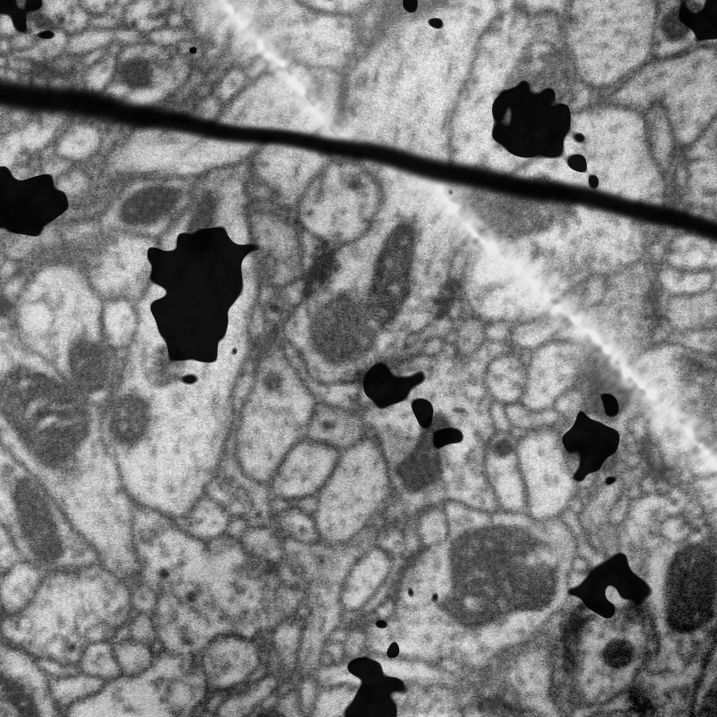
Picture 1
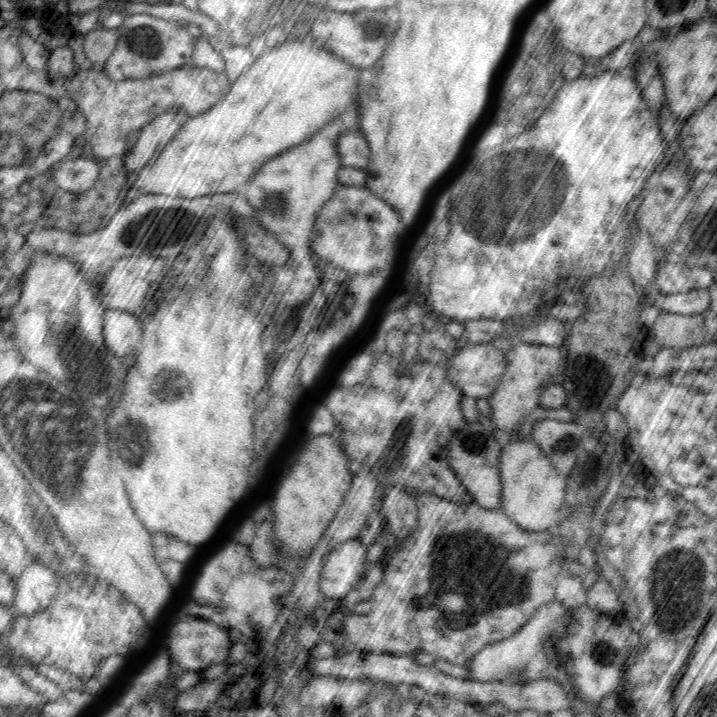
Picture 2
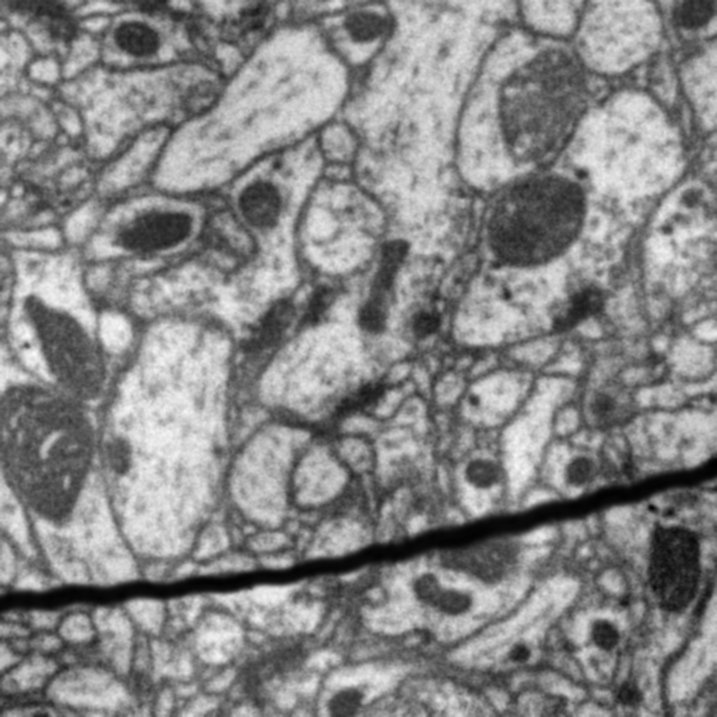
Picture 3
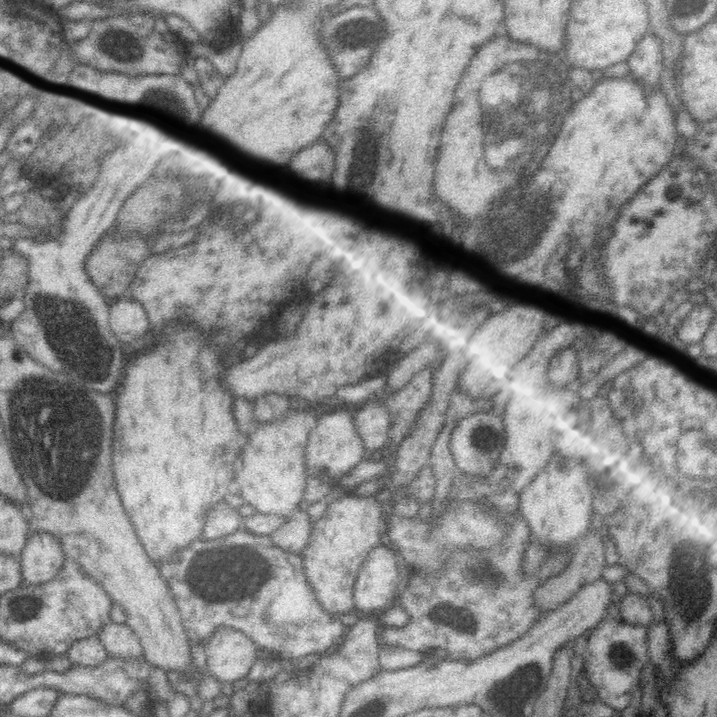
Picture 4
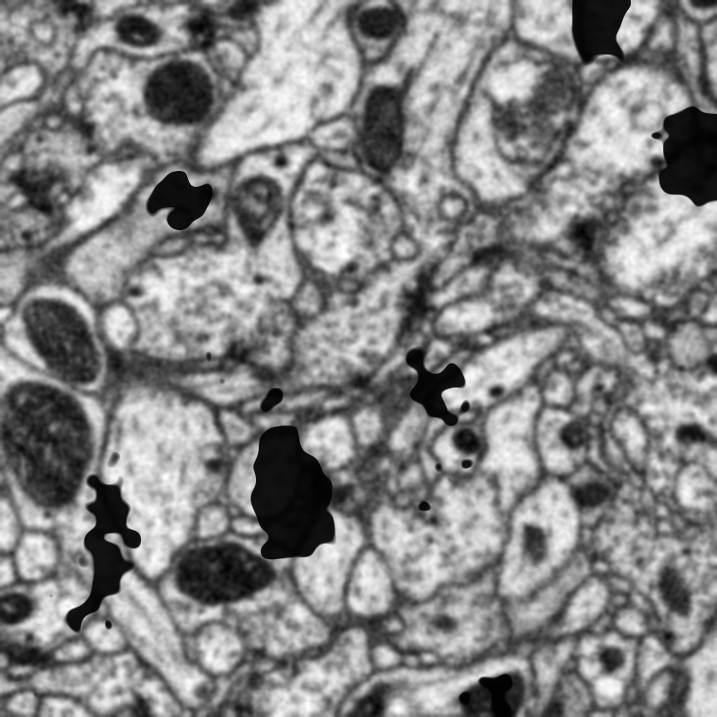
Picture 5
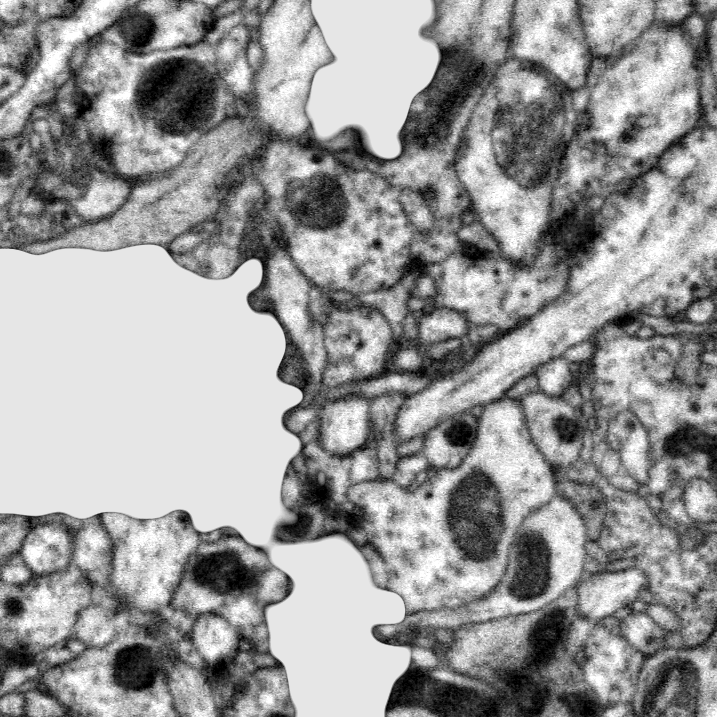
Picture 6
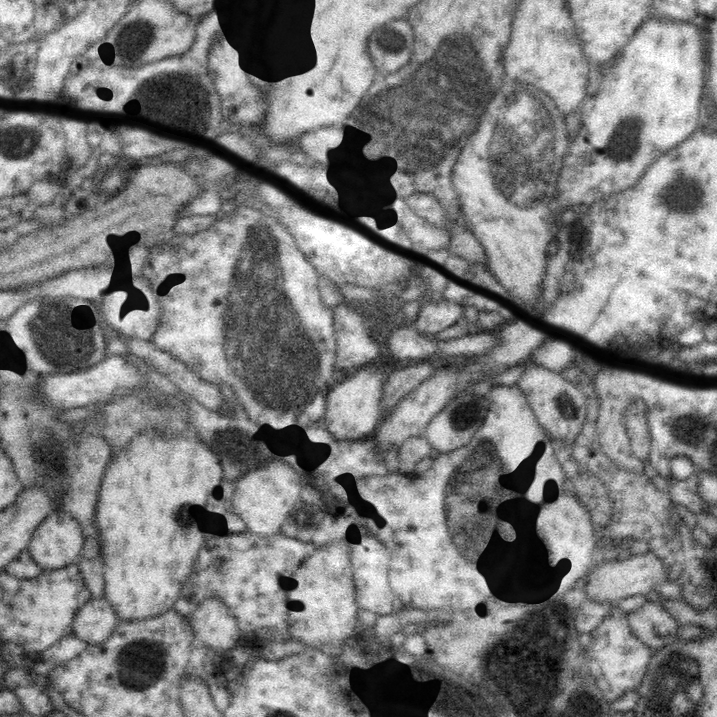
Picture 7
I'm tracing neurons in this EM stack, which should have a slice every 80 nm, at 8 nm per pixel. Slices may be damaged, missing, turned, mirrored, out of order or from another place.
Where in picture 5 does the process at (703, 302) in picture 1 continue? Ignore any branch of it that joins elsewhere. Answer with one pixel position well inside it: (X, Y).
(688, 349)

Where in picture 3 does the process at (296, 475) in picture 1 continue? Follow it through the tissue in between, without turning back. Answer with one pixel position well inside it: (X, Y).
(321, 476)

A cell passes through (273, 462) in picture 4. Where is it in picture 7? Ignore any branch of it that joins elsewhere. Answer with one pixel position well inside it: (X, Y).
(264, 498)

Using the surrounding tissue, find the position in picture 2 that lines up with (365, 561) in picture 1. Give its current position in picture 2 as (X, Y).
(339, 553)

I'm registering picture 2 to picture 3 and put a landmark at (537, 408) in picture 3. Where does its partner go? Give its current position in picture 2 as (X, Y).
(521, 380)

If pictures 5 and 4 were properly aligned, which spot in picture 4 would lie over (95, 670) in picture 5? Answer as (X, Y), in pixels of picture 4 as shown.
(105, 670)

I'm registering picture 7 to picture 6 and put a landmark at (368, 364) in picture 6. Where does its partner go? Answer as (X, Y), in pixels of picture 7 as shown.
(373, 352)

